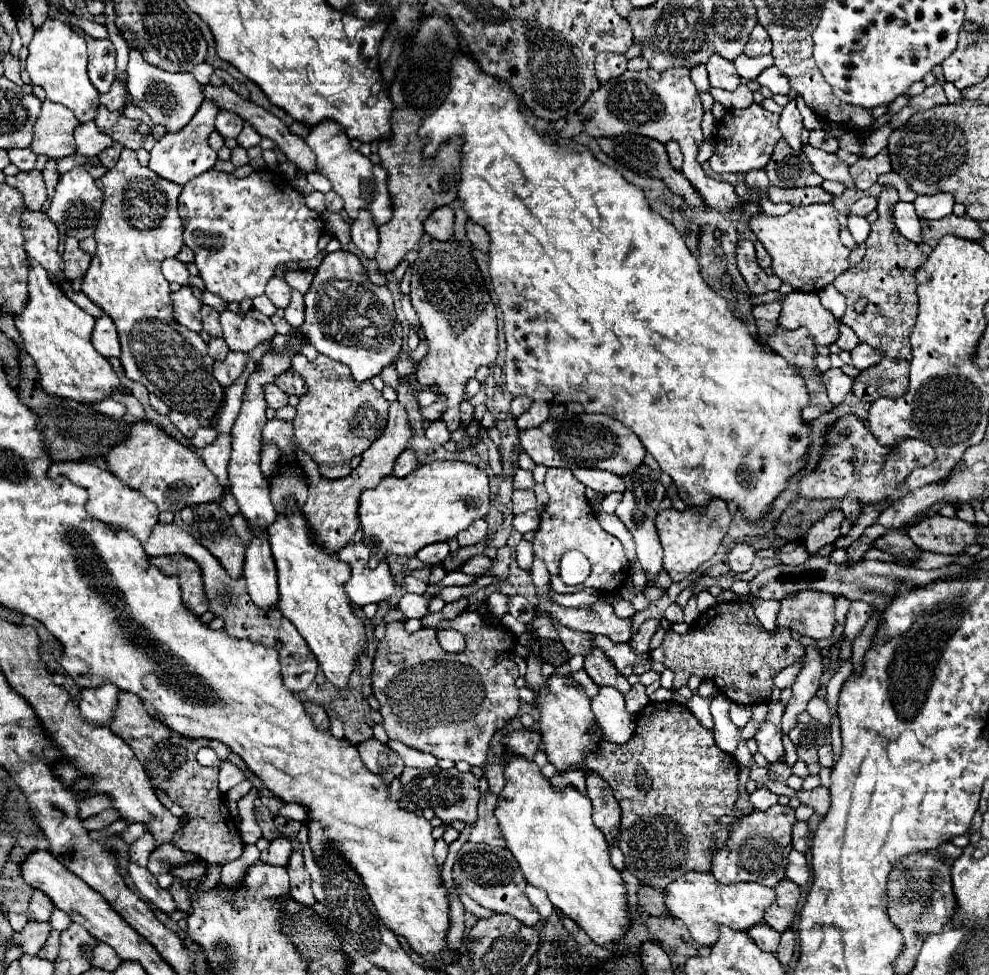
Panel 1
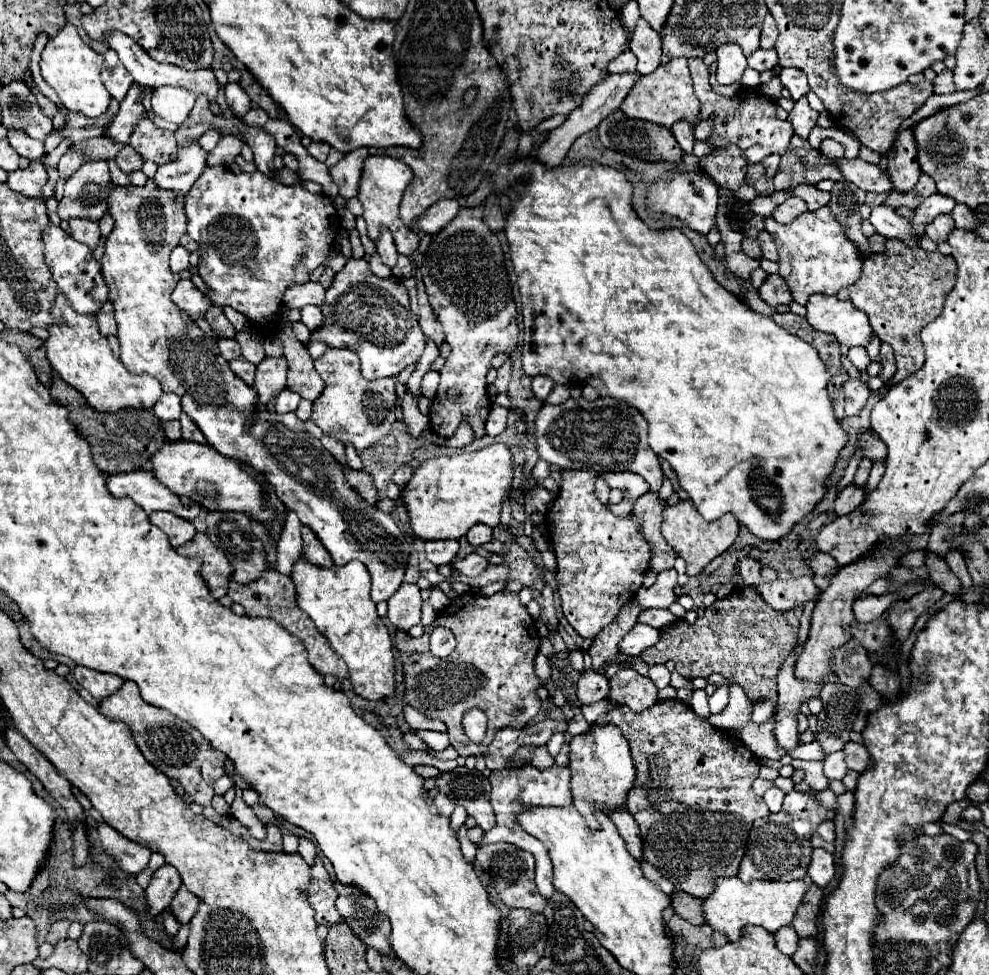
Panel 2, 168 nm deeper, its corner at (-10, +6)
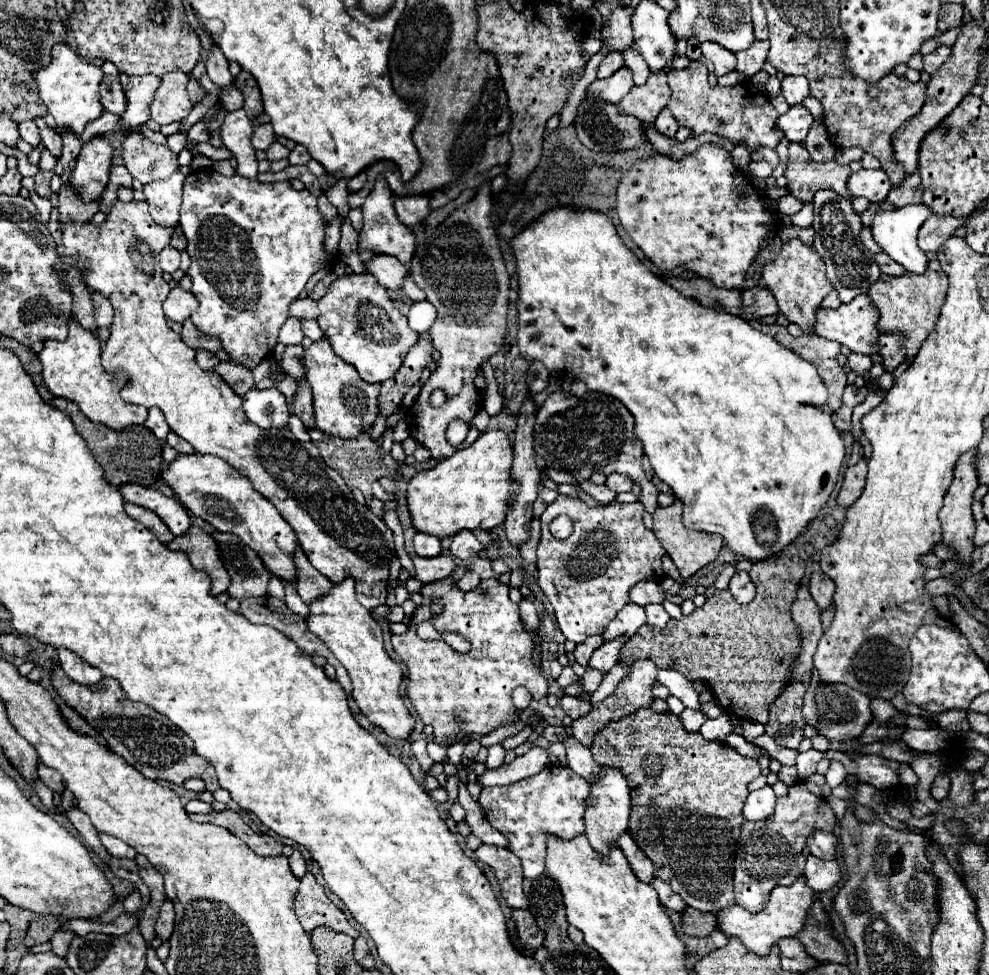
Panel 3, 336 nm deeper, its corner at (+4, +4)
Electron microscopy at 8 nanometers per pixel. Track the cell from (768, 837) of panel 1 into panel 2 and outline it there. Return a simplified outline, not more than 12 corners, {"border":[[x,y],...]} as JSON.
{"border":[[792,790],[752,824],[742,882],[804,878],[810,836],[834,818]]}

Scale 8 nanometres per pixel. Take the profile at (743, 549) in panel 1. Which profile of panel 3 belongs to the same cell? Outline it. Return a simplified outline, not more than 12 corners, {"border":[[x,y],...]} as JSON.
{"border":[[736,572],[728,590],[738,604],[754,600],[748,572]]}

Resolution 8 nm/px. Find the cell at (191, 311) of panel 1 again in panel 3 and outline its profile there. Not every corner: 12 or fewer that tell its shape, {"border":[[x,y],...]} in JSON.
{"border":[[176,286],[164,300],[166,318],[184,322],[198,308],[192,292]]}

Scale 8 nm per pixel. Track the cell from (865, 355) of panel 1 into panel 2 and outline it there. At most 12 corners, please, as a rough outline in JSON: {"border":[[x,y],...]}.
{"border":[[880,344],[880,378],[888,382],[896,370],[894,350]]}

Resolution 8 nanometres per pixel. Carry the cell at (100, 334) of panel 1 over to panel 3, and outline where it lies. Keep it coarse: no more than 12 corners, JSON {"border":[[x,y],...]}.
{"border":[[92,292],[98,328],[110,326],[114,308],[100,292]]}

